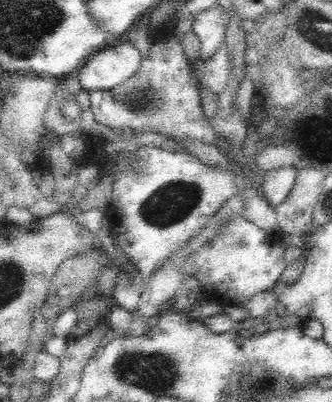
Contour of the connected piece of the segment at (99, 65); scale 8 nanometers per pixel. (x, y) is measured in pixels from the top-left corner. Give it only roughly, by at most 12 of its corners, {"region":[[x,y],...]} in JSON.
{"region":[[121,41],[76,72],[81,88],[108,92],[141,67],[135,45]]}

